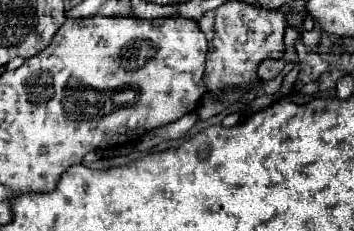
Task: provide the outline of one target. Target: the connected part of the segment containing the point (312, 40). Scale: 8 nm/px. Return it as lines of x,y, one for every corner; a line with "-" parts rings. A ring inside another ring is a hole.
314,28
311,31
302,31
301,37
304,44
310,48
317,48
320,46
321,34
319,28

